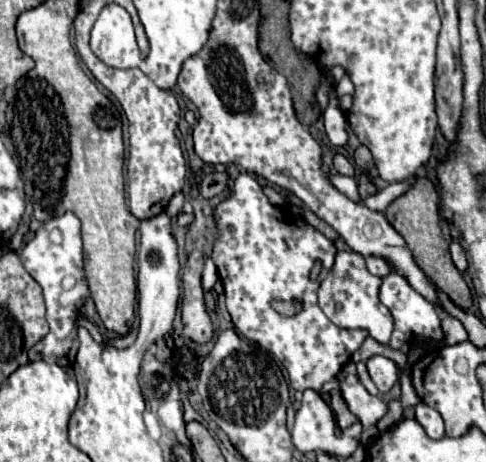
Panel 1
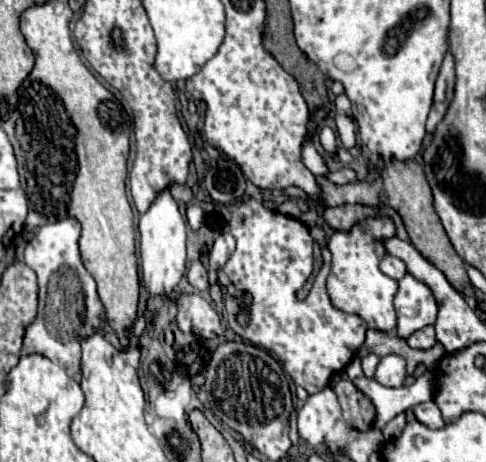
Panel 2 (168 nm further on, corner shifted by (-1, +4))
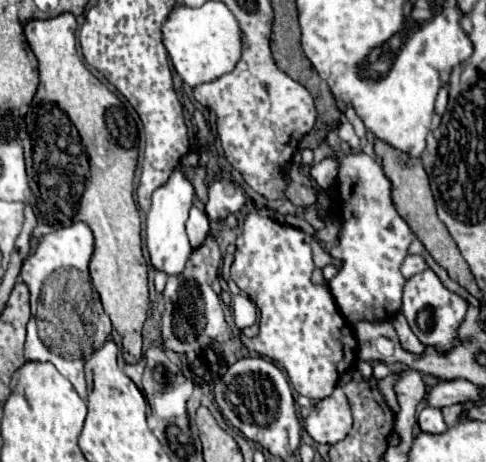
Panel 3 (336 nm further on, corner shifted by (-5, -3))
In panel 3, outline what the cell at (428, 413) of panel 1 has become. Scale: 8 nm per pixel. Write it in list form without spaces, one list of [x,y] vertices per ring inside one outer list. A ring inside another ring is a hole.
[[[426,406],[418,414],[418,424],[420,424],[422,432],[428,432],[428,434],[440,434],[440,432],[446,432],[446,428],[448,428],[442,418],[442,412],[432,406]]]

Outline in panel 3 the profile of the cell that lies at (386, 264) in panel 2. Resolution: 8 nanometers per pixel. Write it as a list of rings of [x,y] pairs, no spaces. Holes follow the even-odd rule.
[[[406,256],[404,264],[402,264],[402,274],[404,274],[404,278],[410,278],[418,272],[424,272],[426,268],[428,268],[428,264],[424,262],[422,256]]]

